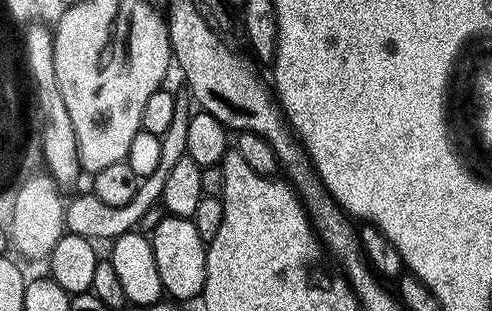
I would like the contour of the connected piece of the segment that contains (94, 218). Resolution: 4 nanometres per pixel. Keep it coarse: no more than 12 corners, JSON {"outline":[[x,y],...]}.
{"outline":[[177,103],[160,137],[162,162],[126,206],[85,194],[67,201],[65,229],[111,242],[160,203],[166,177],[187,156],[190,108]]}

